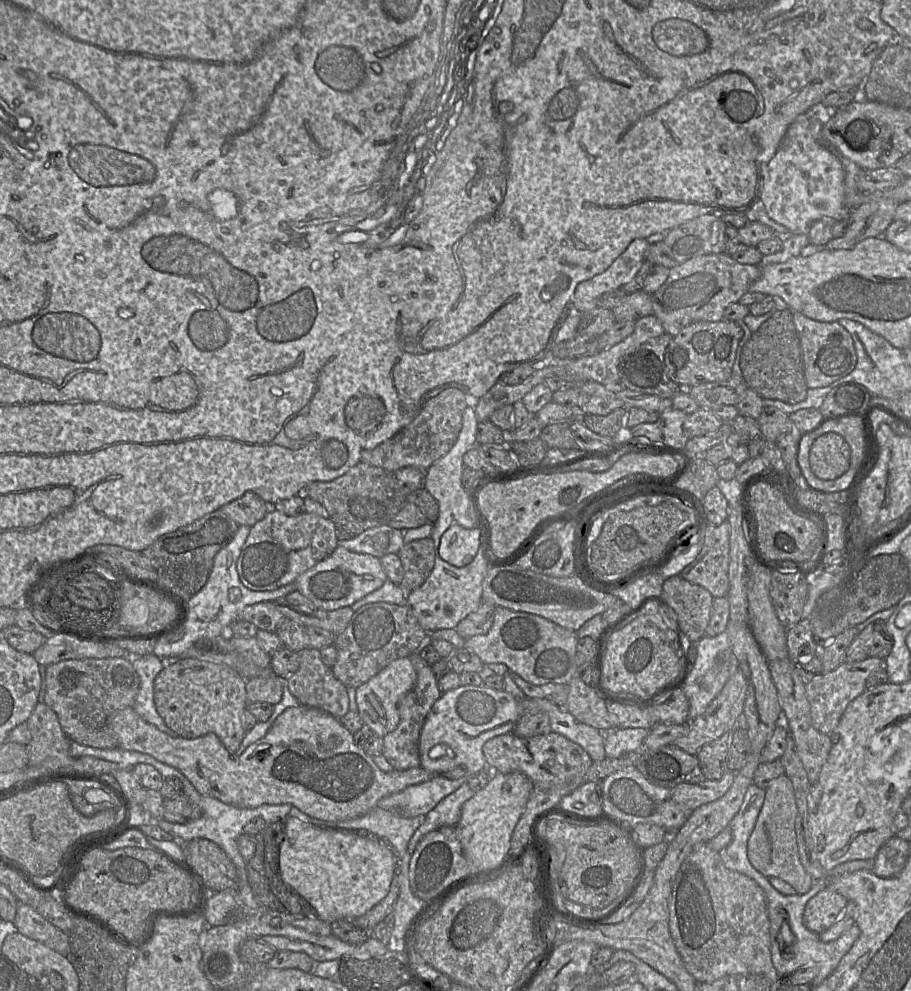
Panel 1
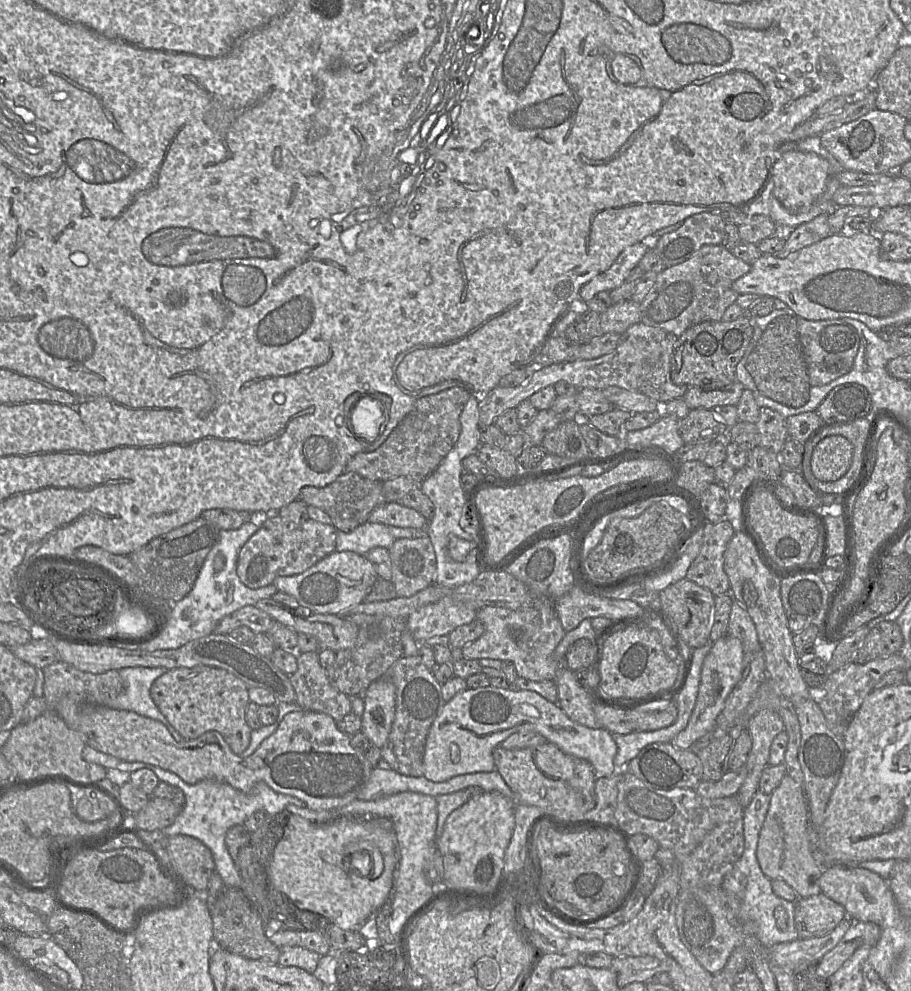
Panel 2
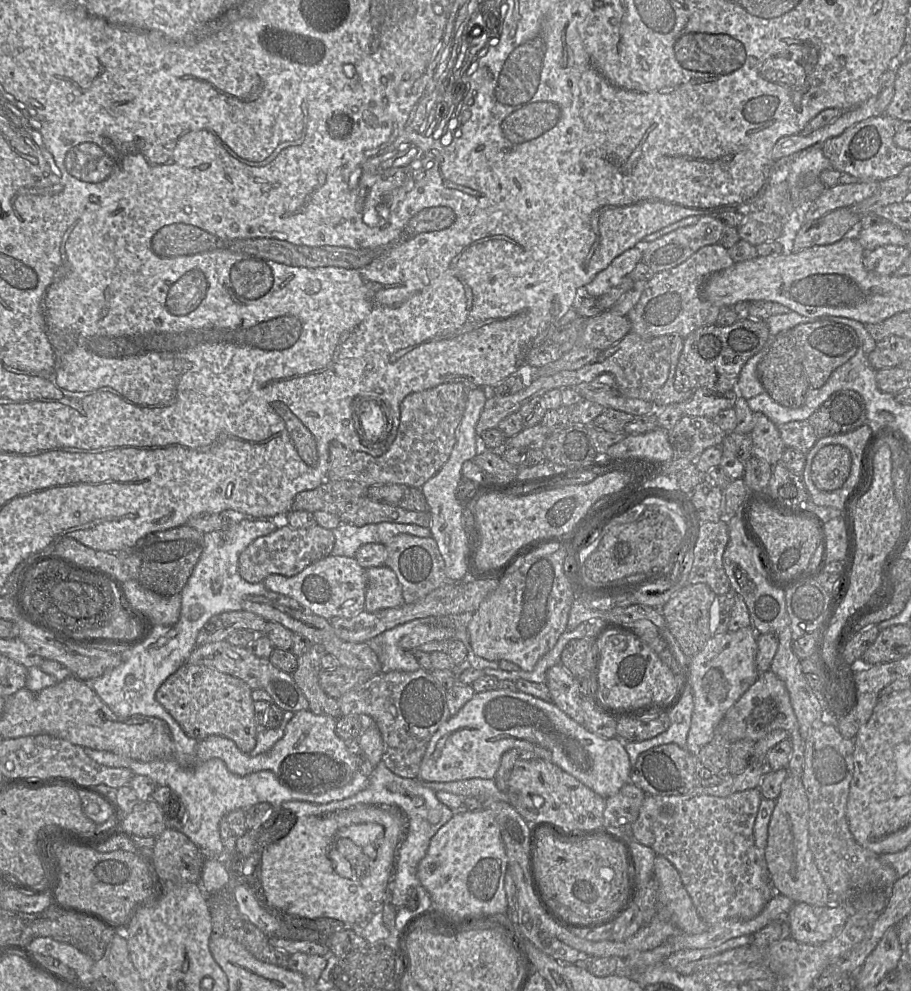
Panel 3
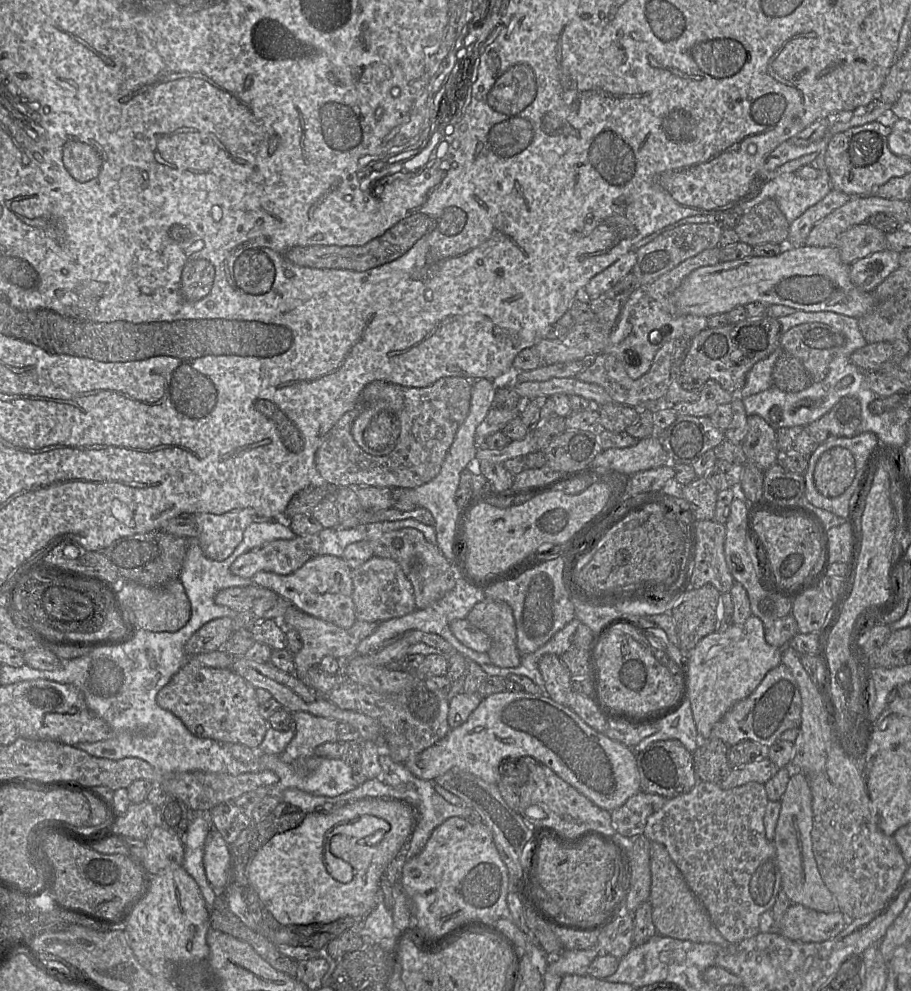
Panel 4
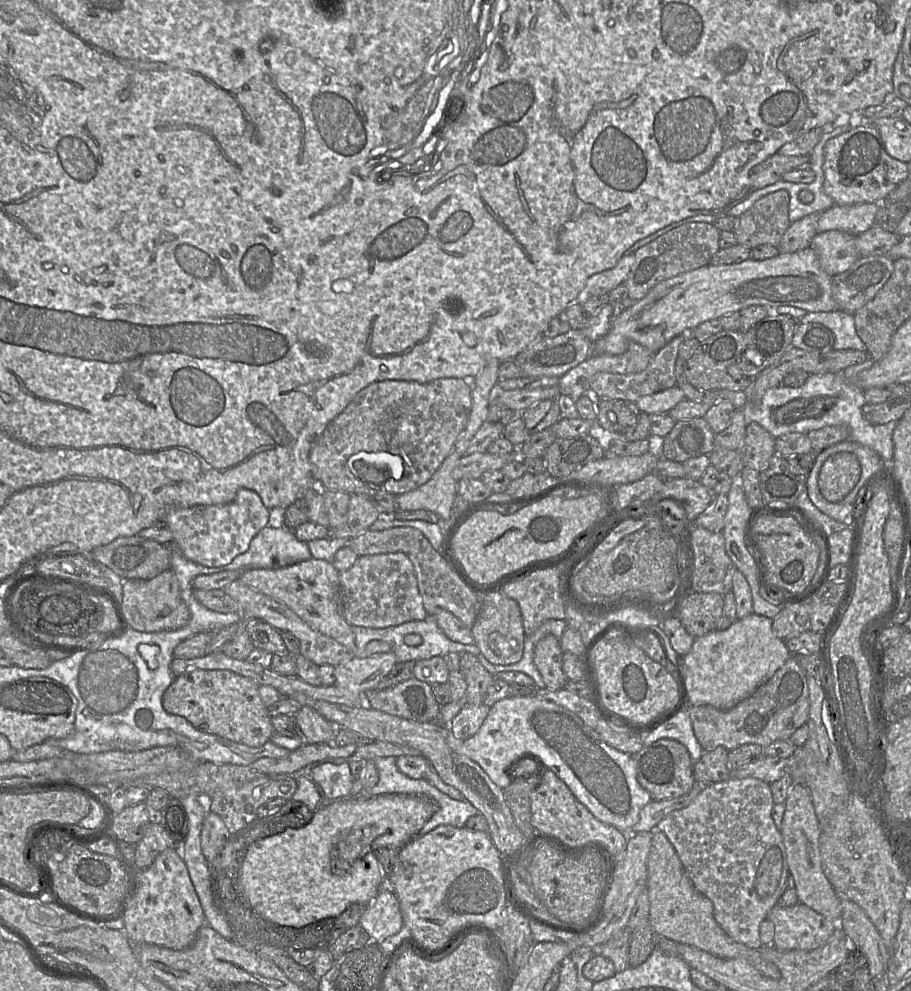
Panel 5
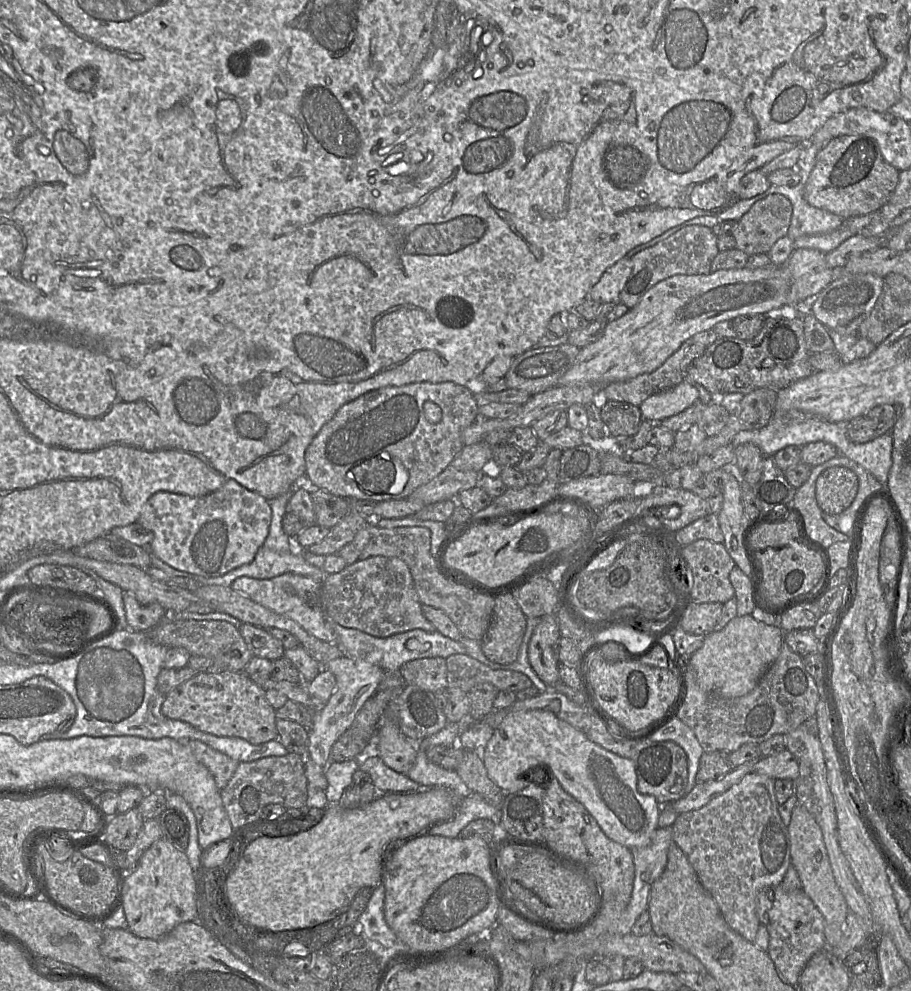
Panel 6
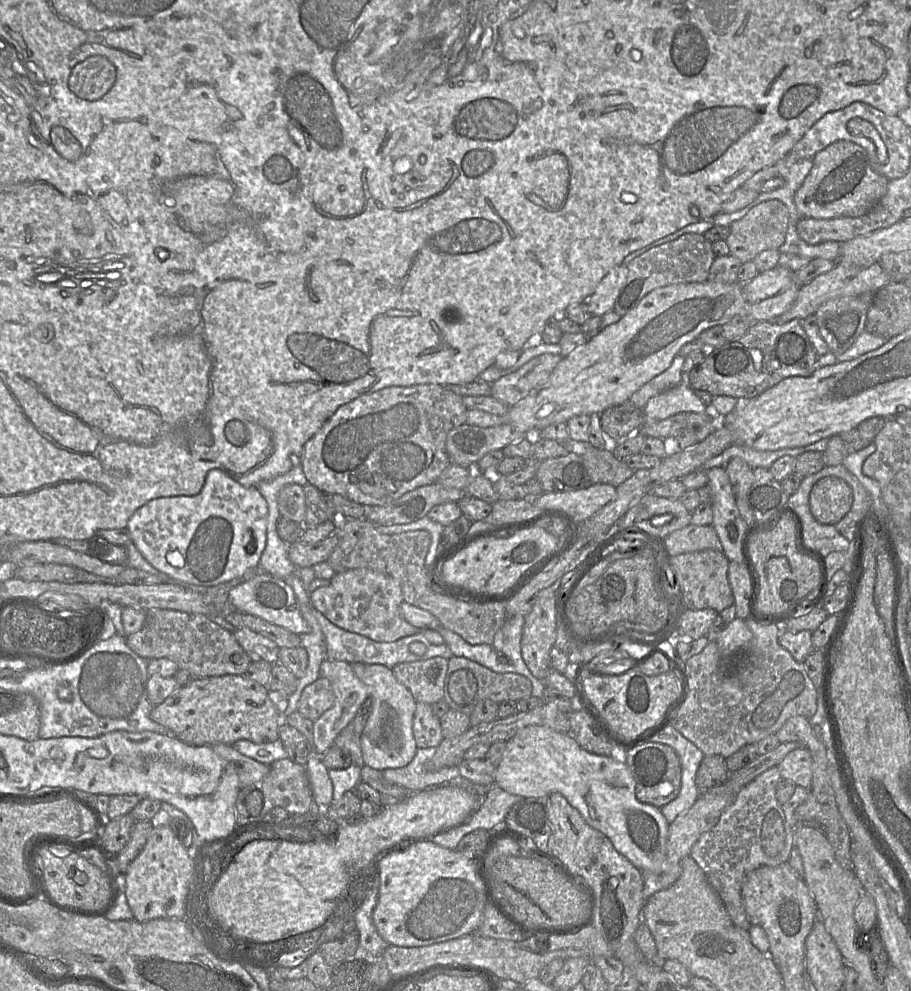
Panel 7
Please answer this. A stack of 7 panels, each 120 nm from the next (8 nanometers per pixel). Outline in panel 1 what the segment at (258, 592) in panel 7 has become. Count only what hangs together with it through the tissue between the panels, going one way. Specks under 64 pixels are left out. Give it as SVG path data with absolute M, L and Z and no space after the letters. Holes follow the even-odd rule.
M338 545L328 557L299 575L295 583L297 590L311 600L317 609L333 611L351 606L379 589L387 579L379 558L370 554L354 553Z

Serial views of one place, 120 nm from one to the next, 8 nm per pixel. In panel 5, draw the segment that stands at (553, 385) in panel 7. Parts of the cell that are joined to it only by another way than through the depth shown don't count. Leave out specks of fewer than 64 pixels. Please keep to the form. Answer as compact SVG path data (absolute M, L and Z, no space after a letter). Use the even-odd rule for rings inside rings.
M810 247L793 253L779 252L766 260L748 258L736 264L708 264L656 284L646 296L622 311L608 334L593 344L592 355L623 354L632 342L656 353L684 330L752 305L793 306L807 312L838 310L832 295L832 277L821 268Z

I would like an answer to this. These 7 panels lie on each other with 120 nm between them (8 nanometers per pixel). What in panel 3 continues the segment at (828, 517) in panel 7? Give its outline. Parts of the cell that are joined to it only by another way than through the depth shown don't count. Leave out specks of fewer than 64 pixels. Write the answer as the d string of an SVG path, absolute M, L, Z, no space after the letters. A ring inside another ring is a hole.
M828 444L814 456L811 465L811 478L822 491L839 490L848 477L848 462L852 459L850 450L840 444Z

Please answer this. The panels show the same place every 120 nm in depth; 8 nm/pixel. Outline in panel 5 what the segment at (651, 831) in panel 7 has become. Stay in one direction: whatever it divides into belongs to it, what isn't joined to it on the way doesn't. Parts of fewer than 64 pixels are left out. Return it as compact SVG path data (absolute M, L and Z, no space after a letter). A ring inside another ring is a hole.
M510 695L492 705L477 733L463 741L463 753L479 764L501 789L511 783L512 778L509 773L513 773L513 770L518 770L526 764L539 762L553 771L595 818L624 833L631 832L639 819L641 809L652 801L650 794L640 786L636 779L633 755L609 746L595 729L588 727L575 713L535 695Z

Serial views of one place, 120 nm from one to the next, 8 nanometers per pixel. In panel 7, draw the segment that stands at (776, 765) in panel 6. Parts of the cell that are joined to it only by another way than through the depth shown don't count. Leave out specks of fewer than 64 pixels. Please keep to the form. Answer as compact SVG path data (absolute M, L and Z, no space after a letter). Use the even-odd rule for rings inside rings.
M807 748L790 751L777 765L781 778L809 789L812 783L812 757Z

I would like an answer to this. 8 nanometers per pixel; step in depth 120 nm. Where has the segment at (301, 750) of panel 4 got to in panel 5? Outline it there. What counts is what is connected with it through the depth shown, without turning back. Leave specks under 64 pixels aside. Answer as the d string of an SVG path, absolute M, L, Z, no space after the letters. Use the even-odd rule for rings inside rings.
M302 706L295 714L304 743L332 743L336 726L309 706Z

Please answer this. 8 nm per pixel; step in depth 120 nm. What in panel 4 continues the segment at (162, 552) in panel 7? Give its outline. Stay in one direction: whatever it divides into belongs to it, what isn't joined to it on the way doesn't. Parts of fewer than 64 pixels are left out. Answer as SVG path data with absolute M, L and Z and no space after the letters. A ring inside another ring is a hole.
M246 508L221 515L201 513L194 515L194 519L203 554L211 560L223 561L242 541L245 529L254 522L255 512Z

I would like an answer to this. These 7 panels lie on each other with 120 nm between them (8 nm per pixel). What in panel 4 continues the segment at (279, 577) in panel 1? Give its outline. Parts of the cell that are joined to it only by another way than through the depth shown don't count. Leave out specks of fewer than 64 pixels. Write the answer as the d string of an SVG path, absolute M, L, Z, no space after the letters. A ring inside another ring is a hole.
M318 534L274 540L240 555L230 566L230 571L246 579L251 579L257 572L289 575L319 555L320 548Z

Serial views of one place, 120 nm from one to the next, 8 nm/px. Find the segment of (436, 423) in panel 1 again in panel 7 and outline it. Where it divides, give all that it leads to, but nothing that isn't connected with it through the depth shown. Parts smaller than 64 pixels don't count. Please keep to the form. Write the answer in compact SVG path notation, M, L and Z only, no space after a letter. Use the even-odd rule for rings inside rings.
M438 384L390 386L361 395L340 406L306 442L301 457L304 475L308 483L324 494L339 494L362 505L388 505L407 492L434 483L451 464L446 439L452 429L466 423L467 411L463 396ZM432 415L442 419L439 429L430 428L429 418Z

